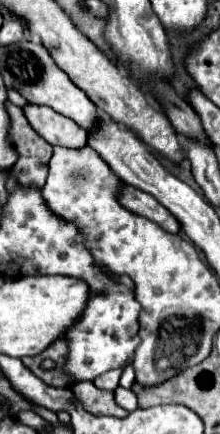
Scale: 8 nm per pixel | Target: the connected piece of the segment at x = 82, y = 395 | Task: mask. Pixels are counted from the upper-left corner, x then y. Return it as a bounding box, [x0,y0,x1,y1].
[73,381,127,417]

